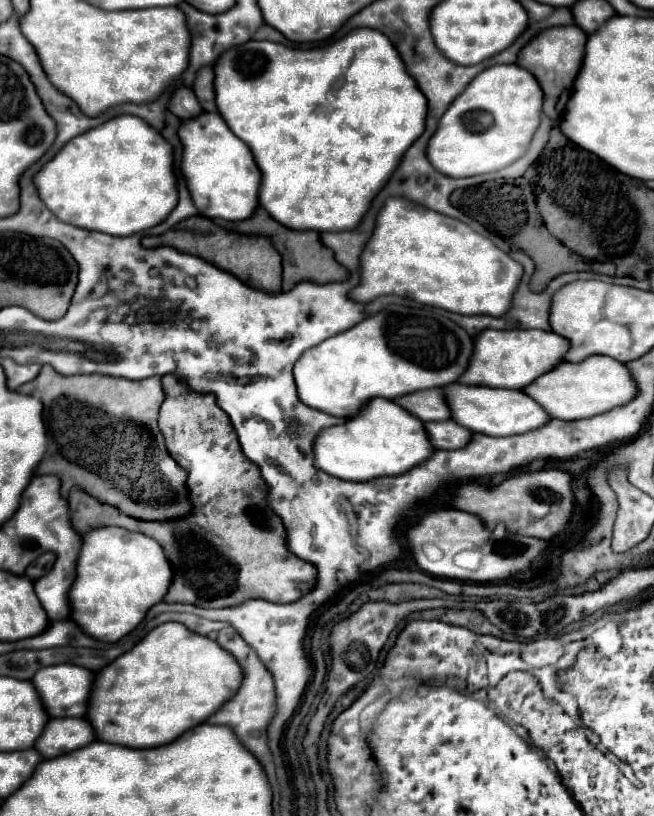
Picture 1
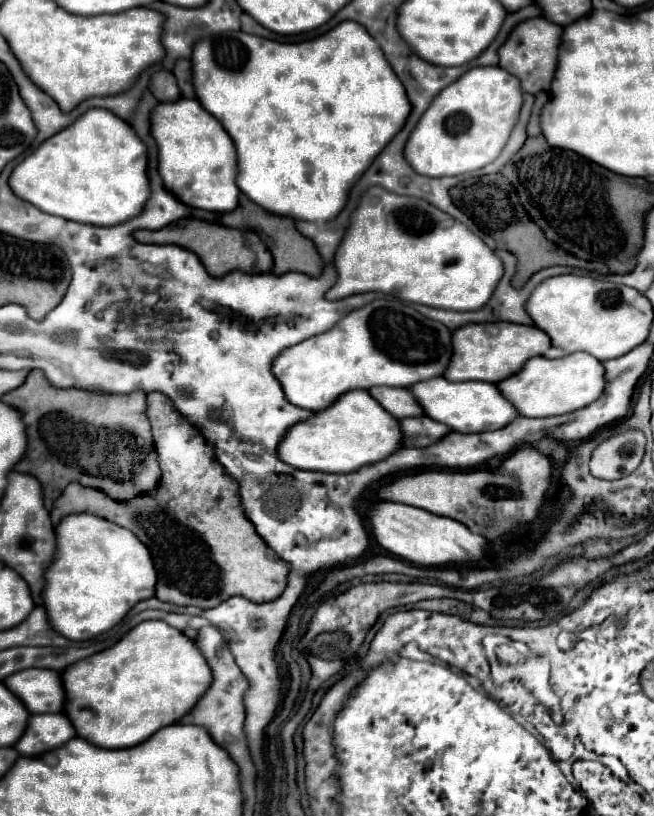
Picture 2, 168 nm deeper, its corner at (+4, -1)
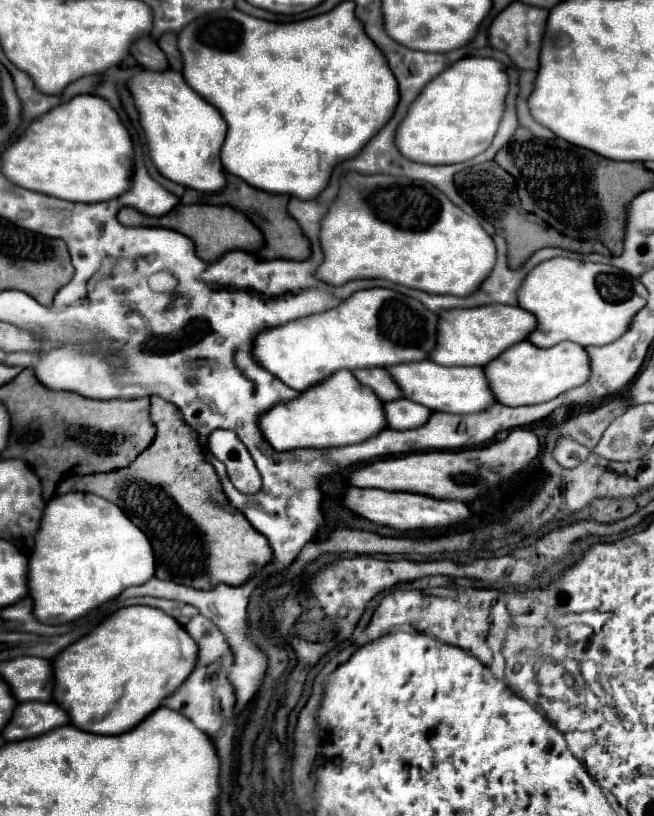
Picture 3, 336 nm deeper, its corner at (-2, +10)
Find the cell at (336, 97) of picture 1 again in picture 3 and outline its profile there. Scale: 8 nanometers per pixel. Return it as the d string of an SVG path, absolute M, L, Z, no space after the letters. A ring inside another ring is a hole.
M341 2L333 12L327 12L327 14L315 16L315 18L307 18L307 20L299 20L299 22L287 22L287 24L259 20L259 18L253 18L239 10L219 10L219 14L209 14L205 18L199 18L197 22L191 22L189 26L185 26L185 30L181 30L181 34L179 34L177 46L181 46L181 54L183 54L183 62L185 62L185 70L183 70L185 80L199 96L203 96L207 102L217 106L217 110L223 114L223 118L229 126L227 138L225 138L225 144L221 150L223 166L231 174L243 178L253 188L261 188L271 194L289 194L299 200L317 198L321 194L321 190L327 188L333 168L337 164L341 164L343 160L355 158L367 146L369 138L373 138L389 122L389 116L393 116L393 110L397 108L397 102L399 102L397 80L395 80L393 72L389 70L387 58L381 56L381 50L365 34L361 20L355 16L353 2Z

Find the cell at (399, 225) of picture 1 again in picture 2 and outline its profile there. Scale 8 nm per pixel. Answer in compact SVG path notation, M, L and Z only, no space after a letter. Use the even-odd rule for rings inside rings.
M369 187L355 211L339 253L335 253L337 281L327 299L381 291L403 301L451 311L481 309L503 277L499 257L463 223L419 197Z

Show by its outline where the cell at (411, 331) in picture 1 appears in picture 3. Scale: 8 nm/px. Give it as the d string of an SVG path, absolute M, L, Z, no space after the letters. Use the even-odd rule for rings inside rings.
M389 288L359 290L333 310L261 332L255 338L253 356L289 388L303 392L339 370L427 360L437 346L437 322L439 316L415 298Z

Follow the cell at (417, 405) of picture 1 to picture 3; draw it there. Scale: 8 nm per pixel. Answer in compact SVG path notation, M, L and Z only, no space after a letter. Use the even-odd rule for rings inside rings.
M353 370L353 374L355 374L355 378L359 382L363 382L369 388L373 388L375 394L383 402L391 402L391 400L403 398L401 388L397 386L397 382L393 380L393 376L387 370Z

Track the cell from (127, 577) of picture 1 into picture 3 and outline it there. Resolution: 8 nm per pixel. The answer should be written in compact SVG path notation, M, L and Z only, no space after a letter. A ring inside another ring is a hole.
M63 494L47 502L45 520L41 520L41 530L37 532L37 542L29 558L29 590L35 600L35 616L43 624L67 624L101 604L117 598L125 588L149 582L155 576L155 558L149 538L125 518L119 506L105 502L105 498L95 494Z

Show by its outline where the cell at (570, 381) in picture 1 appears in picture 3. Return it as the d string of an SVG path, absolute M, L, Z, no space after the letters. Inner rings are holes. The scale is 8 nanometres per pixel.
M521 342L501 354L497 362L485 366L497 402L505 406L531 406L557 398L559 394L579 388L591 378L591 358L587 350L575 342L561 342L553 348L537 348L531 342Z

